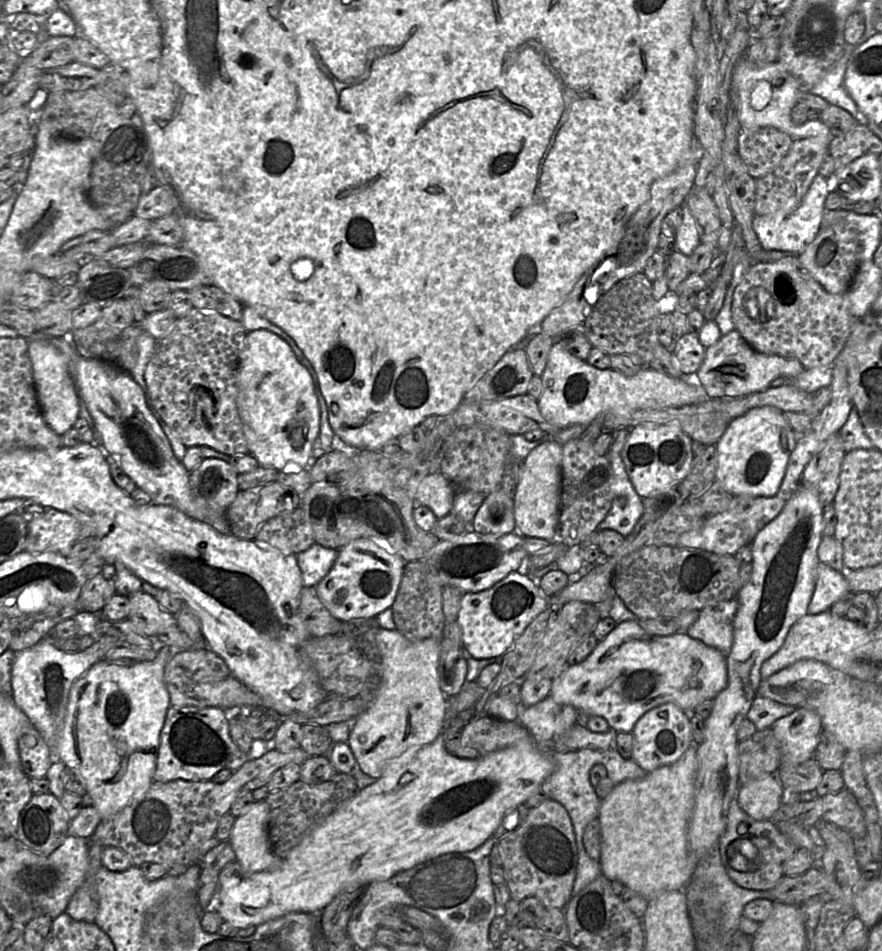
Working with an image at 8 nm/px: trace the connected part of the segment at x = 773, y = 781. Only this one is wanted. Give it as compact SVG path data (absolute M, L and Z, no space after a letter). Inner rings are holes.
M767 774L741 784L736 799L749 816L758 820L771 819L781 805L783 790L776 774Z

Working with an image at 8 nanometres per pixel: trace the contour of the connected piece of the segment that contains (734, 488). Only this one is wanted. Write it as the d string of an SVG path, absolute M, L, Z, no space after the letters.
M773 406L753 408L733 419L717 442L715 481L734 496L773 496L784 478L797 435L784 414Z

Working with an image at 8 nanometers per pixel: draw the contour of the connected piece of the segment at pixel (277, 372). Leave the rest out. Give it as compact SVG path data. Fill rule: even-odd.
M268 330L248 332L239 357L237 387L237 409L249 453L256 458L259 465L283 472L307 469L313 460L313 442L320 433L320 410L311 375L297 360L291 347Z

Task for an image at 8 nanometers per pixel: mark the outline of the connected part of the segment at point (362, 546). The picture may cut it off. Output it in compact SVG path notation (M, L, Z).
M370 538L355 539L338 550L332 568L316 585L317 594L330 614L339 621L374 618L392 607L404 562L387 544L380 546Z

